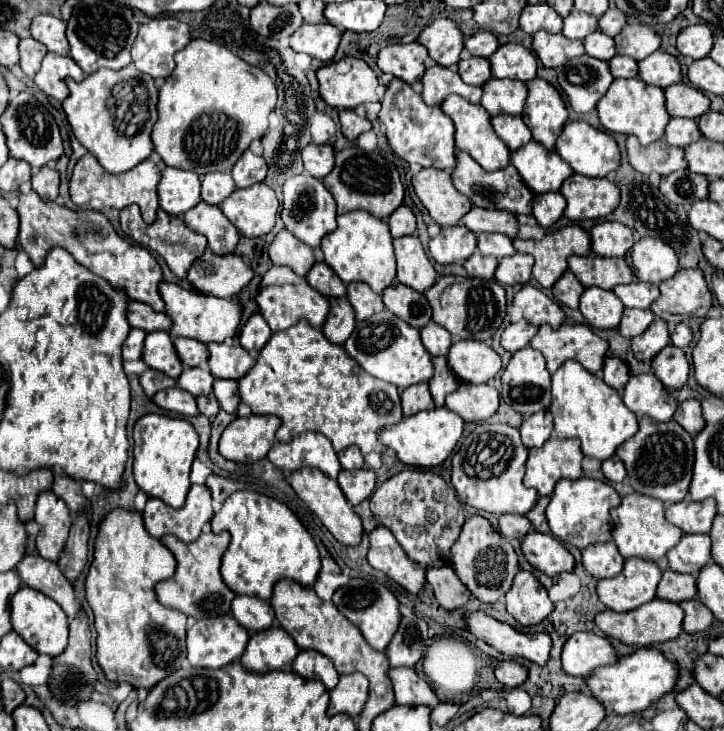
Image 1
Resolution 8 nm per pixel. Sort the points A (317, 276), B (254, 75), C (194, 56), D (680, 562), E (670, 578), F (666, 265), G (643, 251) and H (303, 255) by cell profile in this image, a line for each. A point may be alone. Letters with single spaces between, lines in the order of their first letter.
A
B C
D
E
F G
H

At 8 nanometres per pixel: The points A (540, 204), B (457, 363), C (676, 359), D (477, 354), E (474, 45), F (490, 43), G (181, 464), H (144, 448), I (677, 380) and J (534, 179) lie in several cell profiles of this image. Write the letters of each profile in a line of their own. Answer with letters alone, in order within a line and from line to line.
A
B D
C I
E F
G H
J

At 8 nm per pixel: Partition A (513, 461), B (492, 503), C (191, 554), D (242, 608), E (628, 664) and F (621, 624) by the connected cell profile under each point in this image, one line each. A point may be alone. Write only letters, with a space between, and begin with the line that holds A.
A B
C
D
E
F

